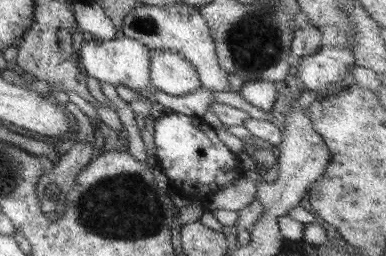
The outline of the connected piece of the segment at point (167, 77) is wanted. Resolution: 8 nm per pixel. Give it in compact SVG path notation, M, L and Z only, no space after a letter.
M151 49L149 57L150 86L172 96L193 93L202 87L199 74L192 63L173 51Z

